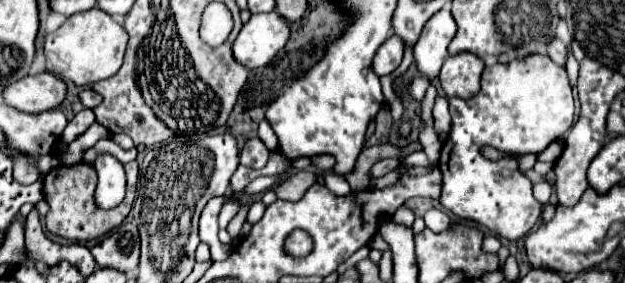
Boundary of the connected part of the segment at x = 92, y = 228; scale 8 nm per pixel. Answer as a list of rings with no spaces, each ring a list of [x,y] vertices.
[[[82,161],[71,167],[57,167],[51,173],[47,173],[43,181],[43,193],[45,193],[45,201],[49,203],[49,213],[45,217],[45,225],[49,233],[71,241],[91,241],[109,233],[113,227],[121,225],[121,221],[131,211],[131,203],[137,197],[137,181],[139,181],[139,169],[135,161],[127,163],[125,169],[127,169],[127,195],[121,205],[109,211],[103,211],[95,205],[94,193],[98,179],[93,165]]]

